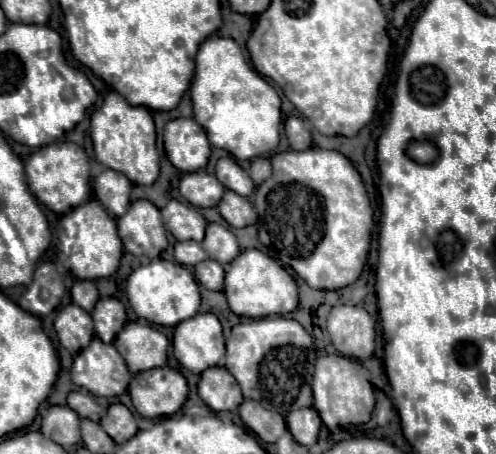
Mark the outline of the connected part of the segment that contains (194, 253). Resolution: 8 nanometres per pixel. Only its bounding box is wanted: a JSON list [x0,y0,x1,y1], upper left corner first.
[174,241,206,265]

